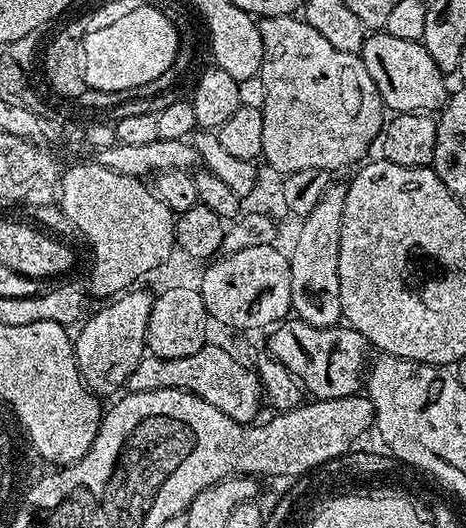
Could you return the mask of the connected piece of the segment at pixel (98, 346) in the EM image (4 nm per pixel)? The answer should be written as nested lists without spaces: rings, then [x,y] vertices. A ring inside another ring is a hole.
[[[133,288],[114,297],[108,304],[102,305],[105,306],[102,310],[97,310],[94,314],[92,311],[80,323],[81,331],[75,334],[73,351],[81,378],[92,394],[116,395],[128,383],[131,372],[135,372],[135,364],[146,357],[147,320],[151,316],[154,295],[141,289]]]

